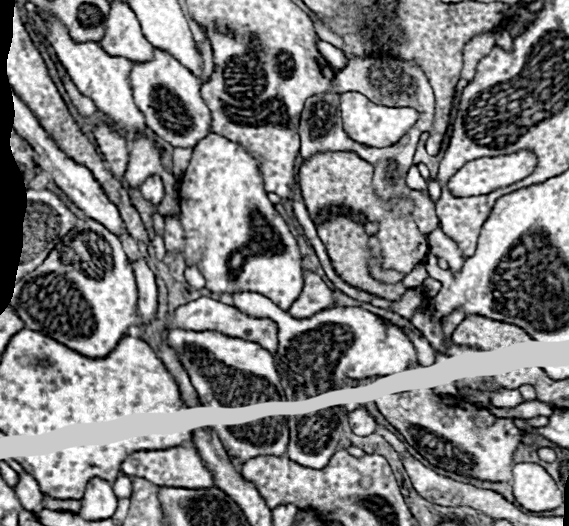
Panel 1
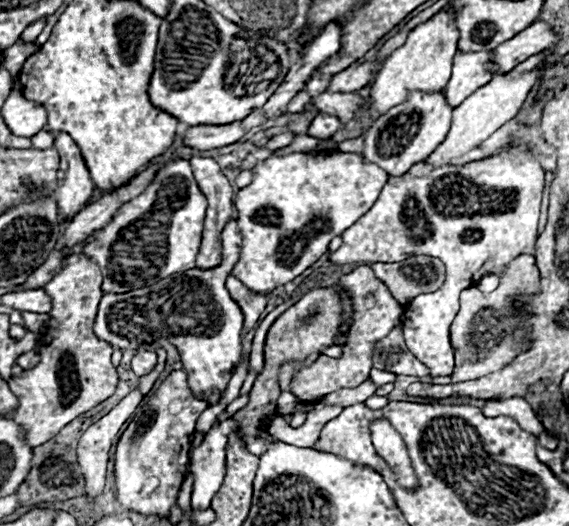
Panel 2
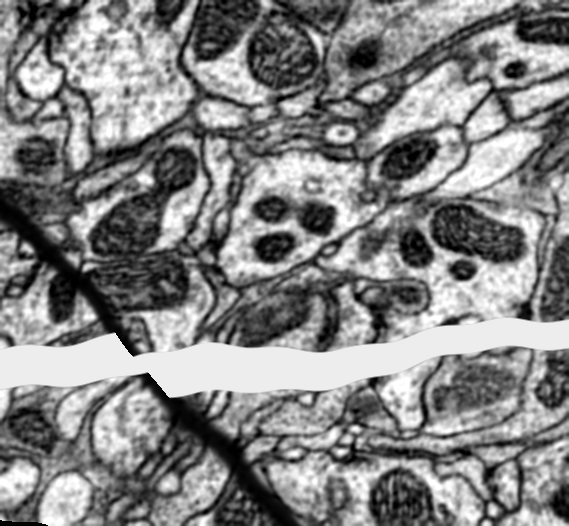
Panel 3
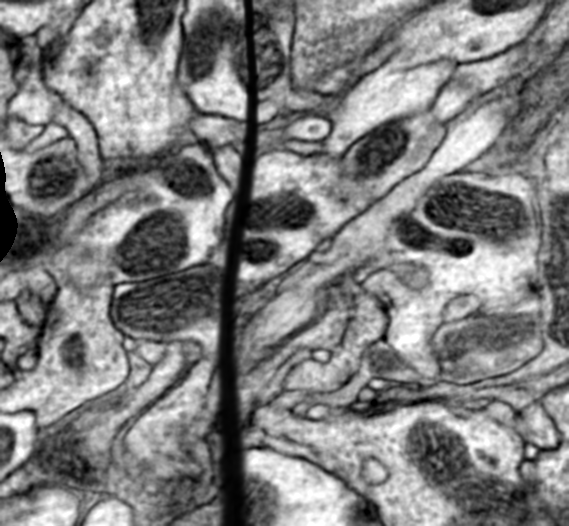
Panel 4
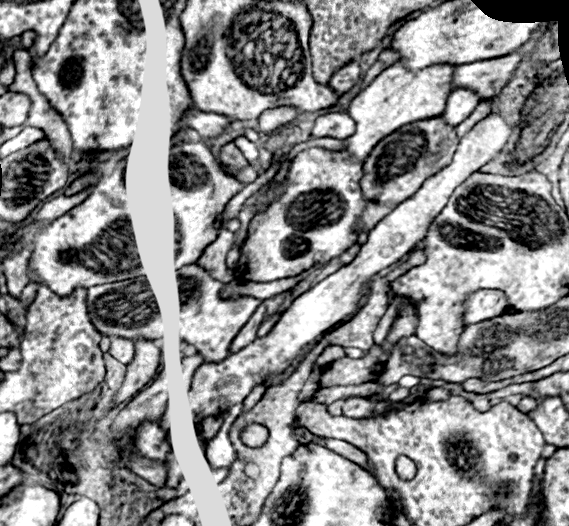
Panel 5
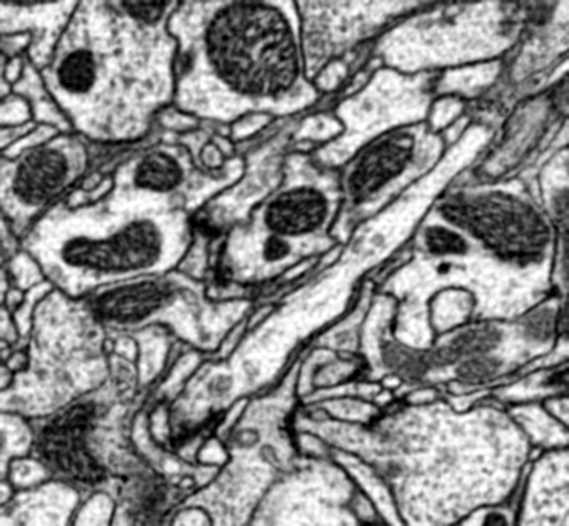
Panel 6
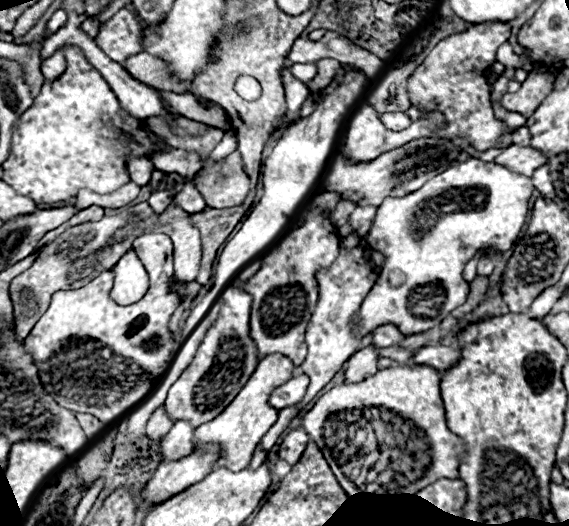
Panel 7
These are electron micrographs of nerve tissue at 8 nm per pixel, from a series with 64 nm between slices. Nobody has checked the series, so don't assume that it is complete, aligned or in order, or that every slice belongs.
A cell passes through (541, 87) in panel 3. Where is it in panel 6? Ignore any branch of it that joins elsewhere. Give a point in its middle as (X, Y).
(468, 82)

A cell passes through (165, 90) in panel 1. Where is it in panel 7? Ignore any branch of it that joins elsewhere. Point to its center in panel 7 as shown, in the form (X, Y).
(227, 359)

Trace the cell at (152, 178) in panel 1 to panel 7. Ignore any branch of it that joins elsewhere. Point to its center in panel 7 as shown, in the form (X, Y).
(290, 393)

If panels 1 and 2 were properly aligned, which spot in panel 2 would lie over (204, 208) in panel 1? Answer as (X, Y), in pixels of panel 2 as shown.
(313, 179)

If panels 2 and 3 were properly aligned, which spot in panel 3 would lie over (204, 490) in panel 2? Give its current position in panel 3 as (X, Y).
(177, 465)

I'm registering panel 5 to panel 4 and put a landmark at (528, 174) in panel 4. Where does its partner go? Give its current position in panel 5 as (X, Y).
(549, 172)

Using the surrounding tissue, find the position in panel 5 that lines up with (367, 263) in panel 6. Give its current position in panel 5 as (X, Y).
(386, 260)

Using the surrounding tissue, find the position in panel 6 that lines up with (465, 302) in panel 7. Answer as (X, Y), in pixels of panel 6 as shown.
(120, 156)

